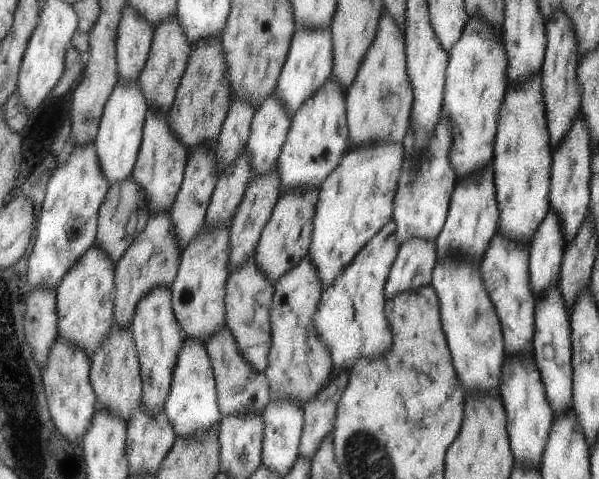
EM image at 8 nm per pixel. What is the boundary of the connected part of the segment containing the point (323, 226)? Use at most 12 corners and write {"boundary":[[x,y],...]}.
{"boundary":[[402,143],[348,148],[306,258],[323,292],[393,219]]}

